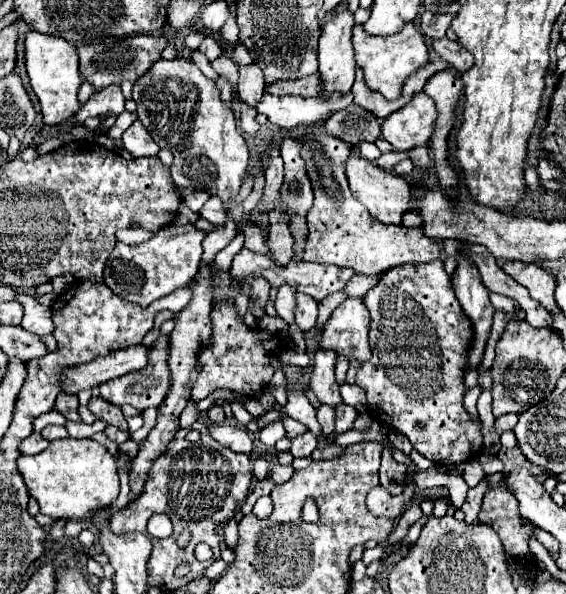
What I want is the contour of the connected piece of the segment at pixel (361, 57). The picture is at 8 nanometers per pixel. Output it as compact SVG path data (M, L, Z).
M409 21L403 31L387 37L369 35L363 31L363 25L353 27L353 47L355 47L355 61L357 67L363 69L365 85L371 91L379 91L385 99L399 99L403 81L409 73L419 69L429 59L429 49L425 45L425 37L415 29L415 25Z

